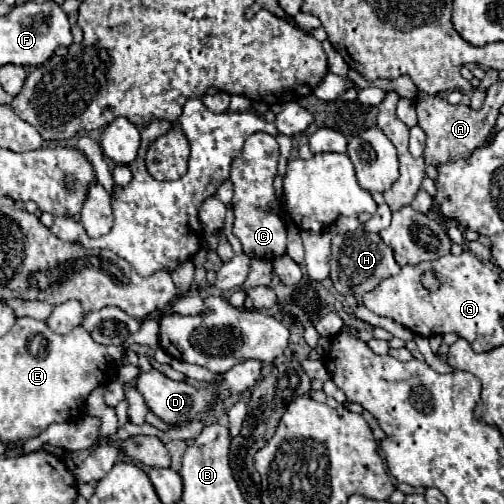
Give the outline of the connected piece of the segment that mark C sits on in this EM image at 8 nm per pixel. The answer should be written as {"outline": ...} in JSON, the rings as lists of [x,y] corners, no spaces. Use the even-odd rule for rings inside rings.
{"outline":[[[254,133],[246,139],[240,157],[232,163],[230,179],[234,183],[234,235],[242,243],[242,251],[248,257],[260,257],[272,261],[286,253],[286,223],[282,217],[268,213],[268,207],[278,199],[274,195],[272,179],[278,173],[278,143],[268,133]]]}

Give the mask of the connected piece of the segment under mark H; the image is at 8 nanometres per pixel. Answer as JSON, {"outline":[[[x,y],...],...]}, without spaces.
{"outline":[[[358,227],[352,233],[334,235],[330,267],[332,267],[330,269],[330,279],[336,287],[336,291],[342,293],[342,295],[346,295],[346,293],[364,295],[364,293],[372,291],[386,277],[392,277],[392,275],[400,273],[400,265],[394,261],[392,249],[380,239],[378,233],[364,231],[362,227]]]}

